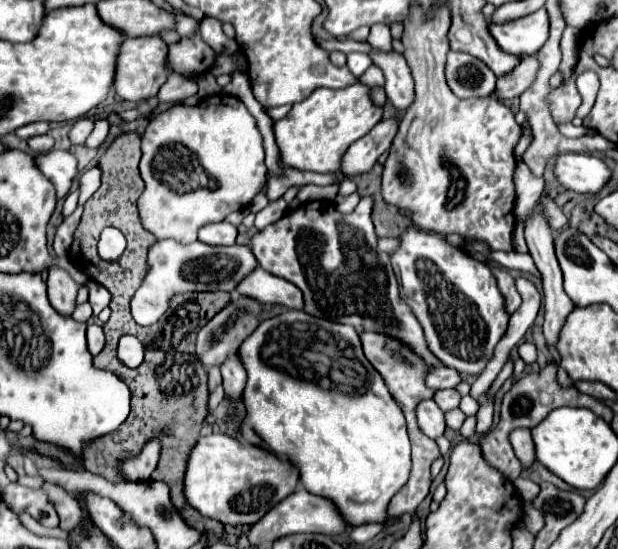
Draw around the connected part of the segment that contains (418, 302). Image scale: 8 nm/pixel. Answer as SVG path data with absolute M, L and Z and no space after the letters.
M410 227L400 235L402 247L392 255L392 265L398 271L402 297L418 317L428 349L448 367L456 367L464 375L478 375L492 357L500 335L508 327L504 297L496 285L492 271L452 247L442 235Z

